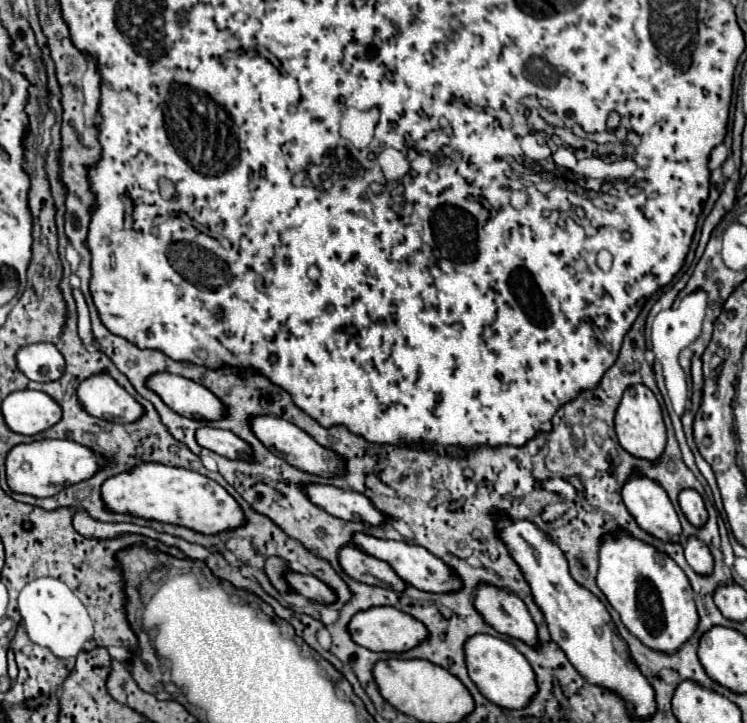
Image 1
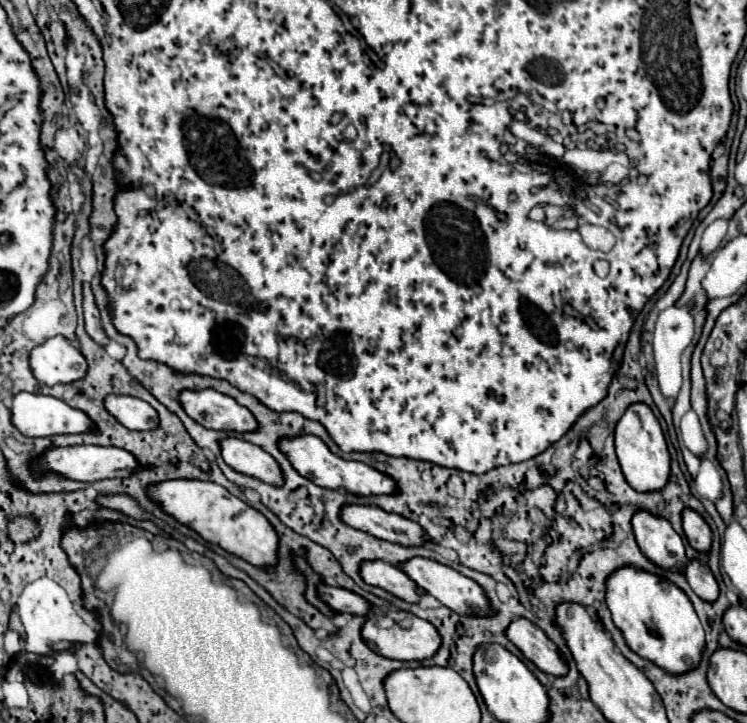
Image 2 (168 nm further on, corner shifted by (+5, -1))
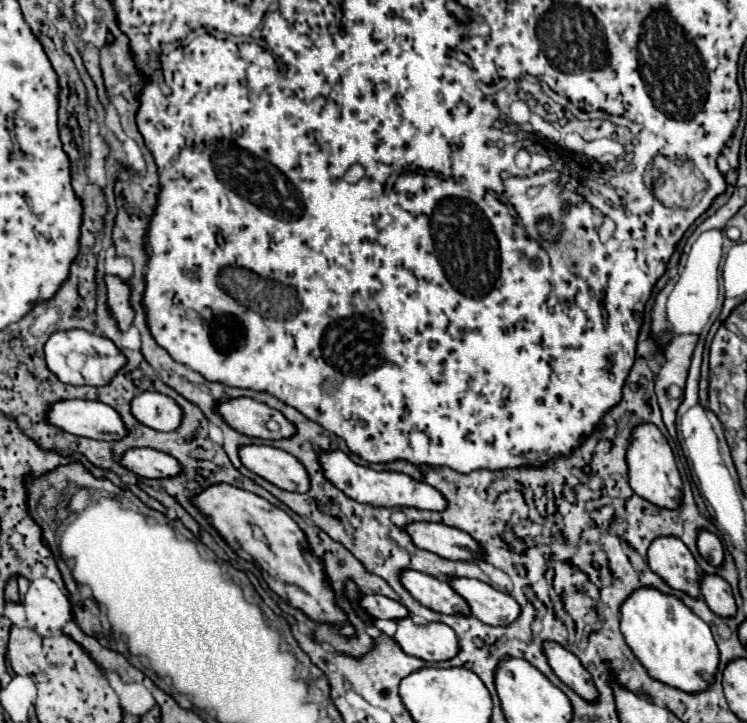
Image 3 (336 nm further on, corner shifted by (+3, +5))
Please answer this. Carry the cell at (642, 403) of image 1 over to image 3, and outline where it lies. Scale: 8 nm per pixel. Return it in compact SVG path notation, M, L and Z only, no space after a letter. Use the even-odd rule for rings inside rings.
M639 424L633 430L631 446L627 450L627 462L629 462L629 484L637 496L667 510L675 510L681 506L683 498L681 474L677 470L671 446L667 444L665 436L659 432L655 424Z

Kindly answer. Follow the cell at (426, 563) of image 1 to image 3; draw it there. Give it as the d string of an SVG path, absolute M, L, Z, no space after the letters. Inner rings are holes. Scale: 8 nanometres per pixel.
M453 578L451 586L471 606L473 616L489 626L509 626L521 614L521 606L515 602L515 598L481 580Z

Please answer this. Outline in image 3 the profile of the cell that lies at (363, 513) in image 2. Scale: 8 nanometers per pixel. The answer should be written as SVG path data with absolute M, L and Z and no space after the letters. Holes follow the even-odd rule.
M413 522L407 526L407 532L411 534L413 544L417 548L429 550L447 560L469 562L469 560L479 560L483 556L477 540L473 540L467 532L449 528L445 524Z

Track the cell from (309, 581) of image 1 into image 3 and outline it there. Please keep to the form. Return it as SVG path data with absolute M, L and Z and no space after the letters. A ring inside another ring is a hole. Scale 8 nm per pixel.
M363 596L361 606L373 616L373 618L383 618L383 620L401 620L409 616L409 610L391 598L385 596Z

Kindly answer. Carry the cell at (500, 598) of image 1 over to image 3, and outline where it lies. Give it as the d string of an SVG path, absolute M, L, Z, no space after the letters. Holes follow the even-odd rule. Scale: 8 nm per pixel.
M543 644L543 648L549 660L549 666L553 668L553 672L559 676L563 684L567 684L587 702L595 702L599 698L599 692L593 684L591 674L583 668L581 660L575 654L571 654L559 644Z

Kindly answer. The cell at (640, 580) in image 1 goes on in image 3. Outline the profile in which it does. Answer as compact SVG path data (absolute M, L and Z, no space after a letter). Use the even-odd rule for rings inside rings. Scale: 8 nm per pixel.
M655 588L633 592L621 606L621 632L651 678L689 694L703 692L715 682L719 650L713 634L709 626L675 596L665 596Z

